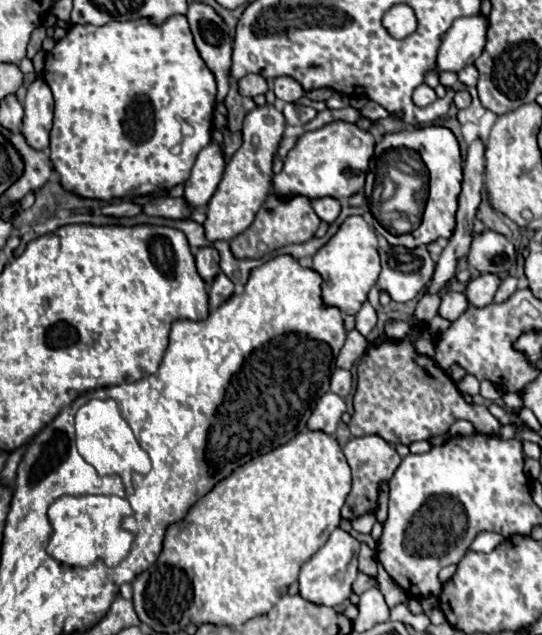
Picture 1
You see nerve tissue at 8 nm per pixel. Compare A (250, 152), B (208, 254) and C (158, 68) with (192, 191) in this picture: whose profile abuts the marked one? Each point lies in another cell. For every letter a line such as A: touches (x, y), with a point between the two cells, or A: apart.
A: touches (218, 184)
B: apart
C: touches (197, 155)

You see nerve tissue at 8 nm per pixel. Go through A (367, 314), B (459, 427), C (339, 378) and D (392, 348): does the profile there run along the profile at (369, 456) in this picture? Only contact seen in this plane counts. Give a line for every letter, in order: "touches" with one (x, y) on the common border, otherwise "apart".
A: apart
B: apart
C: apart
D: touches (377, 436)

